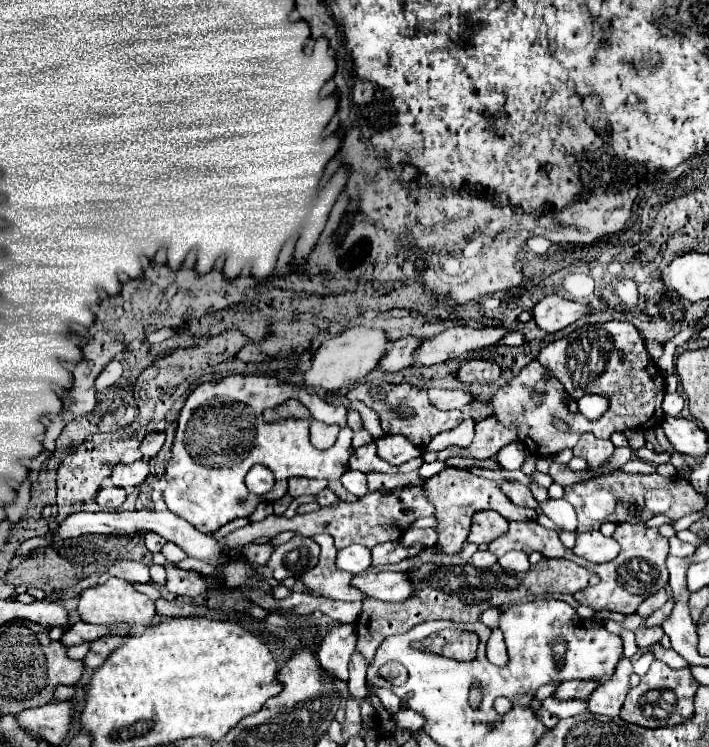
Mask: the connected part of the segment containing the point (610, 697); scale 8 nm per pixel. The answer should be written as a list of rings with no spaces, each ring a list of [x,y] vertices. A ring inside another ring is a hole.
[[[622,656],[620,664],[616,666],[616,672],[612,674],[612,680],[606,680],[604,684],[600,684],[588,698],[590,712],[616,718],[630,690],[630,676],[632,676],[632,662]]]

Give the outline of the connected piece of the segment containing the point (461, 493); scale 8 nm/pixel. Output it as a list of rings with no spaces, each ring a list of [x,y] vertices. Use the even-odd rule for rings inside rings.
[[[448,468],[448,470],[440,472],[438,476],[428,478],[426,484],[424,484],[424,492],[426,492],[428,500],[436,508],[436,518],[438,518],[438,528],[436,528],[438,530],[438,542],[436,542],[436,548],[442,554],[456,554],[456,552],[462,550],[462,546],[466,542],[466,536],[470,532],[470,518],[478,510],[496,510],[506,520],[520,520],[520,522],[528,522],[528,520],[538,518],[536,510],[514,506],[500,492],[496,482],[486,480],[482,476],[476,476],[476,474],[470,474],[468,470],[460,470],[460,468]]]

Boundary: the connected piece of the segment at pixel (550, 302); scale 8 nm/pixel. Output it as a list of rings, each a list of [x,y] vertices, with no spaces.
[[[546,296],[544,300],[540,300],[534,308],[534,322],[546,330],[546,332],[558,332],[562,328],[566,328],[568,324],[576,322],[580,316],[588,314],[592,308],[582,306],[578,302],[570,302],[566,298],[560,296]]]

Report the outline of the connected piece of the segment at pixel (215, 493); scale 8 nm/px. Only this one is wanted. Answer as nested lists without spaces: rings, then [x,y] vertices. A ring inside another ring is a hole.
[[[238,374],[238,376],[222,378],[222,380],[218,380],[218,382],[204,382],[204,384],[200,384],[200,386],[188,396],[188,400],[186,400],[182,412],[180,412],[178,430],[176,430],[174,446],[172,446],[172,458],[170,458],[168,468],[166,468],[166,474],[164,474],[164,476],[166,476],[166,482],[168,482],[168,486],[166,486],[166,490],[164,490],[164,502],[166,502],[168,510],[170,510],[172,514],[176,514],[176,516],[188,520],[188,522],[190,522],[194,528],[198,528],[200,532],[212,534],[212,532],[216,532],[218,528],[222,528],[224,524],[228,524],[228,522],[232,522],[232,520],[236,520],[236,518],[250,516],[250,514],[256,510],[256,506],[258,506],[260,502],[274,502],[274,500],[282,498],[282,496],[288,492],[288,482],[286,481],[292,477],[318,478],[318,480],[334,480],[334,478],[340,478],[340,476],[348,470],[348,458],[350,458],[350,454],[354,452],[354,448],[352,448],[352,430],[350,430],[348,424],[346,424],[346,414],[348,414],[346,406],[332,406],[332,404],[324,402],[318,394],[314,394],[314,392],[310,392],[310,390],[306,390],[306,388],[300,388],[300,386],[296,386],[296,384],[278,380],[278,378],[274,378],[274,376],[242,376],[242,374]],[[288,400],[298,400],[298,402],[302,402],[302,404],[308,408],[308,412],[310,412],[310,416],[312,416],[314,420],[320,420],[320,422],[326,422],[326,424],[338,424],[338,426],[340,426],[340,436],[338,436],[336,444],[334,444],[330,450],[324,450],[324,452],[322,452],[322,450],[316,450],[316,448],[310,444],[310,440],[308,440],[310,422],[308,422],[308,420],[300,420],[300,418],[282,418],[282,420],[278,420],[278,422],[266,422],[266,420],[264,420],[262,412],[264,412],[266,408],[278,408],[278,406],[282,406],[282,404],[288,402]],[[254,464],[262,464],[262,466],[270,468],[274,474],[275,480],[278,481],[274,484],[274,488],[272,488],[268,494],[264,494],[262,498],[256,496],[256,494],[252,494],[252,492],[248,492],[248,488],[246,488],[246,484],[244,484],[244,476],[248,474],[248,470],[250,470]]]

